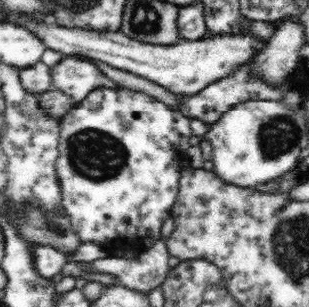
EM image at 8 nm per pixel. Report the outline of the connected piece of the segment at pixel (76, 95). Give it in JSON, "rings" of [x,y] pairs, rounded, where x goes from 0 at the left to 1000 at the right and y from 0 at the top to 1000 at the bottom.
{"rings":[[[217,176],[165,228],[172,290],[191,290],[249,339],[304,287],[369,283],[353,248],[340,244],[298,199],[243,176]]]}

